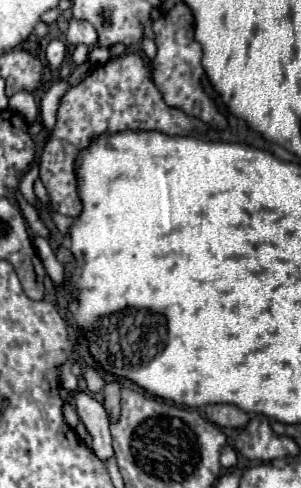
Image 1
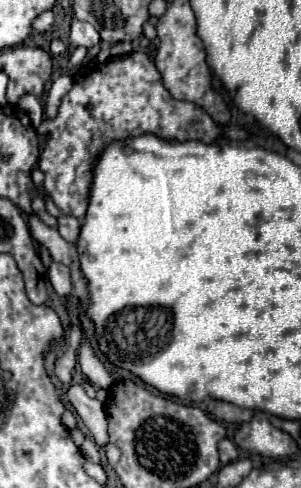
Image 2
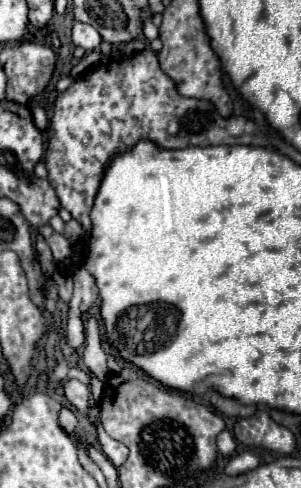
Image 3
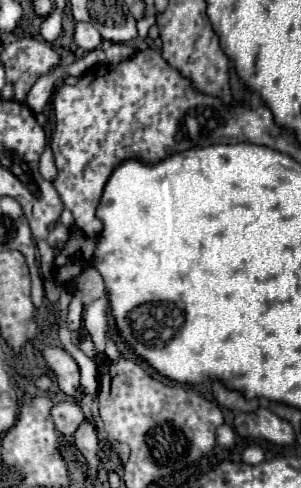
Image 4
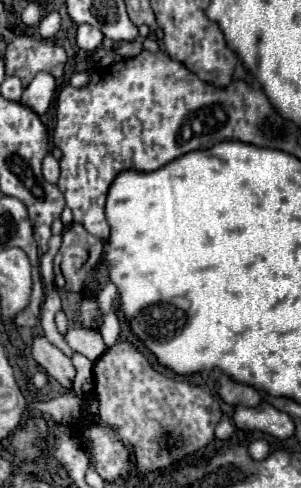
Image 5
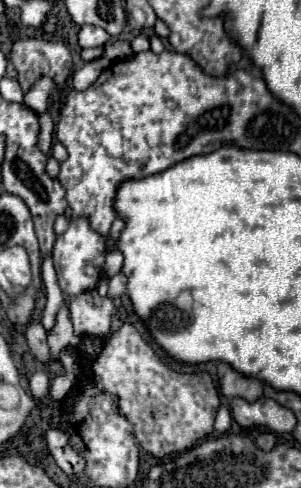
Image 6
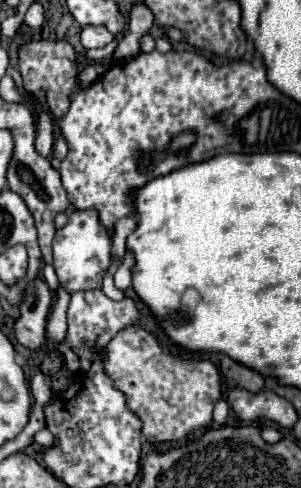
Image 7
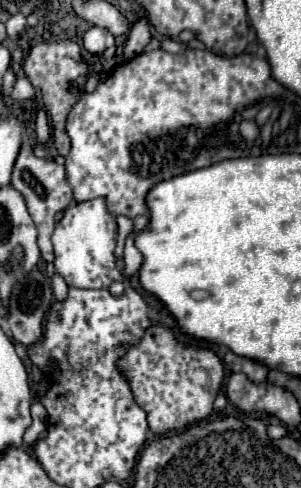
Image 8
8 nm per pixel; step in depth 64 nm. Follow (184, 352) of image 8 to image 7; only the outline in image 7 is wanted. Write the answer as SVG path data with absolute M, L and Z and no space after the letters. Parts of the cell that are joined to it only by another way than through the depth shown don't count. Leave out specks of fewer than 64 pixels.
M126 328L108 344L108 358L106 358L106 372L112 376L114 386L120 388L128 396L128 408L136 412L142 420L142 434L150 442L168 442L168 440L180 440L186 434L190 434L196 428L208 426L212 422L212 408L216 400L222 398L222 376L218 366L212 360L204 358L180 358L168 352L156 334L144 330L144 328Z

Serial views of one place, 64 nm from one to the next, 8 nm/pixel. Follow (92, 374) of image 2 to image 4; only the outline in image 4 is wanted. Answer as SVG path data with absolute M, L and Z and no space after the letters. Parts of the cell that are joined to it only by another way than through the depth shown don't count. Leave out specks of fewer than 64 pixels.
M104 292L102 298L94 300L84 310L84 330L92 336L96 348L100 350L100 356L96 358L96 362L104 360L104 326L106 326L106 320L108 320L108 306L110 306L108 292Z

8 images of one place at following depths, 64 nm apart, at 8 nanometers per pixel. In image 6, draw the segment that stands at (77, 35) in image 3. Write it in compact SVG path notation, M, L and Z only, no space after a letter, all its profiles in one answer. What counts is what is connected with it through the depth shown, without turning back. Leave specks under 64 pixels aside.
M82 26L78 38L82 48L94 48L94 46L104 46L110 40L110 34L100 26Z

